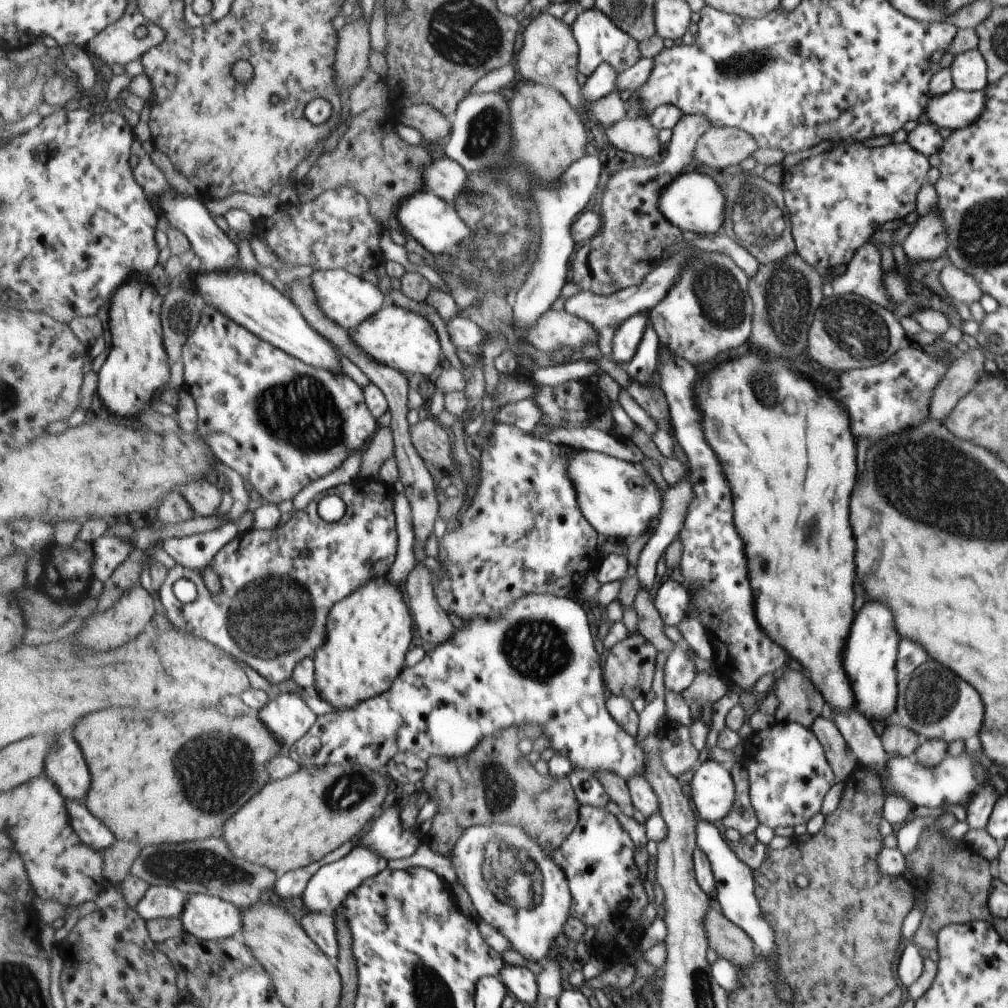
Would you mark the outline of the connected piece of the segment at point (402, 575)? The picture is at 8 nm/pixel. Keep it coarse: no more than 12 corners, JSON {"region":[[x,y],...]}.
{"region":[[396,495],[399,556],[388,578],[407,585],[418,566],[414,514]]}

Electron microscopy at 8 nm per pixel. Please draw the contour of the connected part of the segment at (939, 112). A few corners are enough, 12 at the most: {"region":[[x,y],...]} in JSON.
{"region":[[954,88],[930,100],[926,119],[944,134],[970,127],[986,91]]}

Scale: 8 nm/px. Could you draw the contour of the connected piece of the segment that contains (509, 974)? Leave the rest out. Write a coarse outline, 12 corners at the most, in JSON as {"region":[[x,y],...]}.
{"region":[[505,966],[508,989],[532,1007],[539,1000],[536,974],[524,966]]}

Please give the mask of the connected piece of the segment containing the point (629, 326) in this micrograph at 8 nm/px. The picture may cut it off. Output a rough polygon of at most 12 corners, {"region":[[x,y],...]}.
{"region":[[636,314],[620,326],[613,358],[630,364],[652,315]]}

